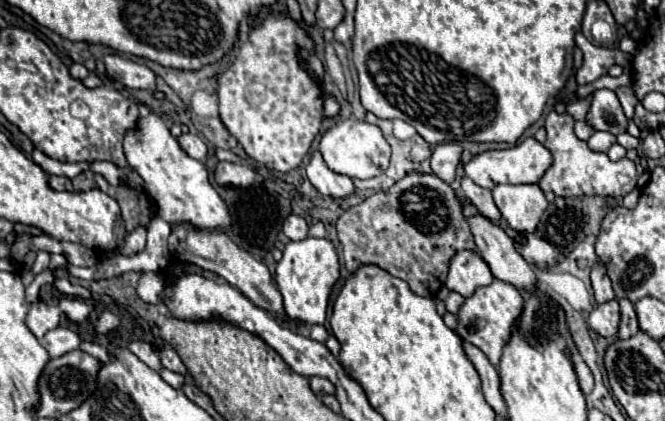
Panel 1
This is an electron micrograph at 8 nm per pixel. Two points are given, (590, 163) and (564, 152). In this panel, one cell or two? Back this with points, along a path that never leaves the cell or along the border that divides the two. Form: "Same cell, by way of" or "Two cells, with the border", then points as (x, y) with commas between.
Same cell, by way of (573, 162)

